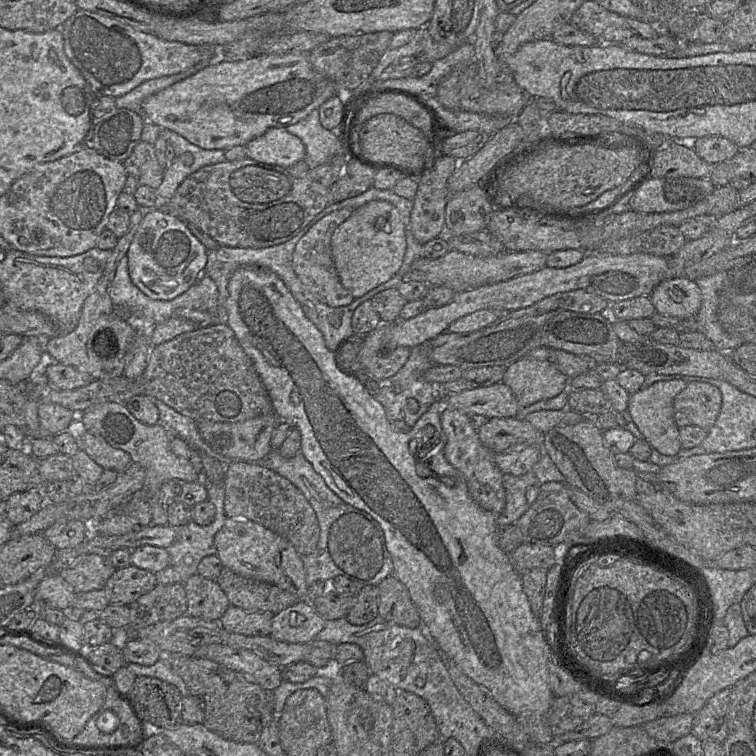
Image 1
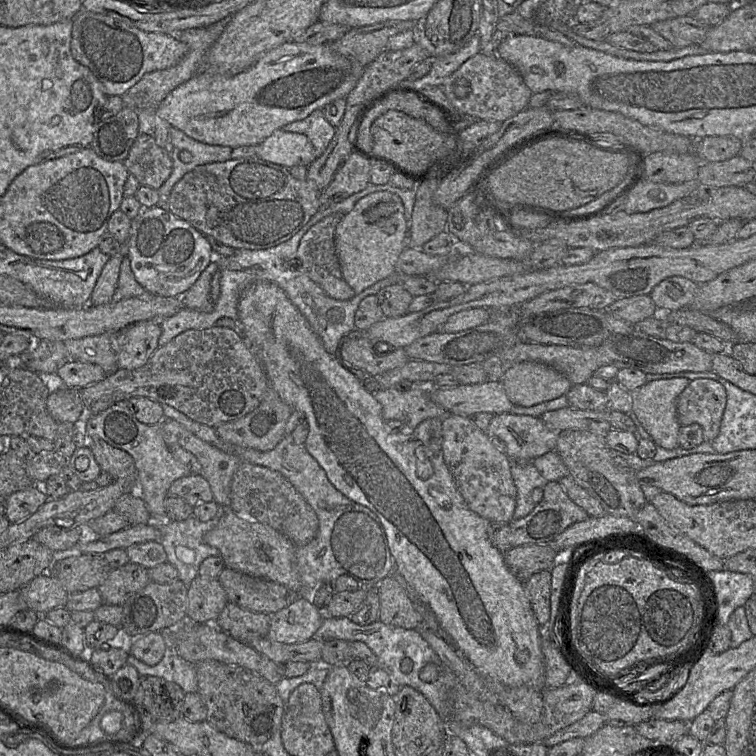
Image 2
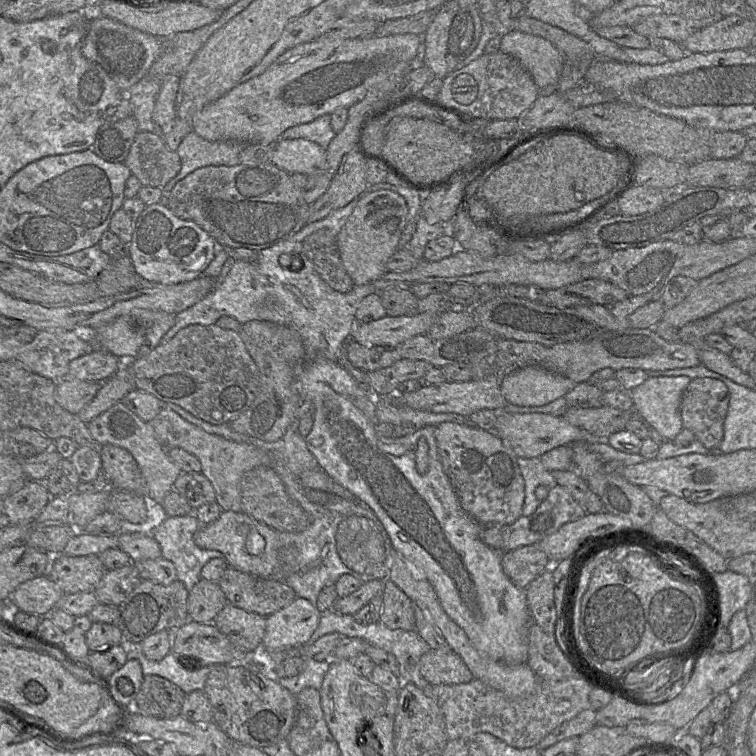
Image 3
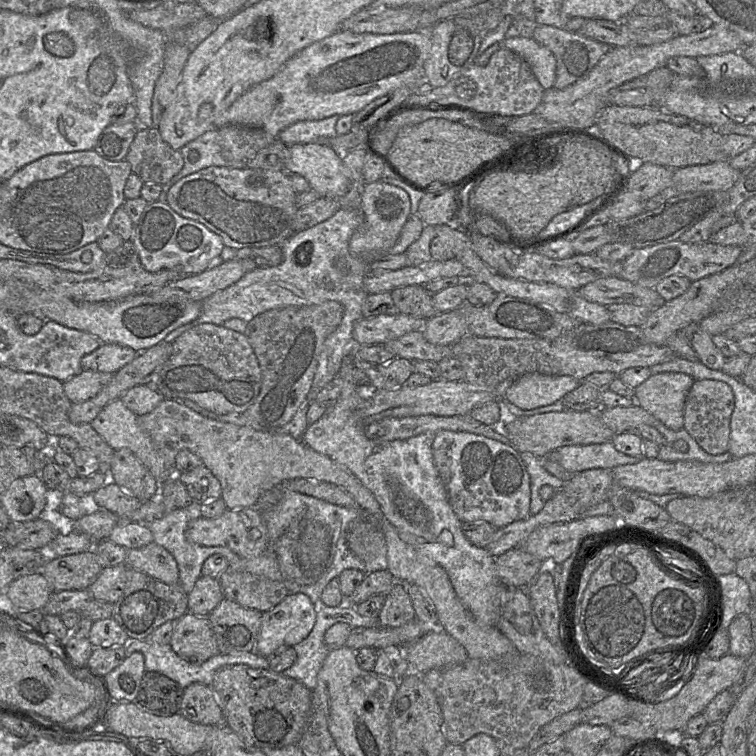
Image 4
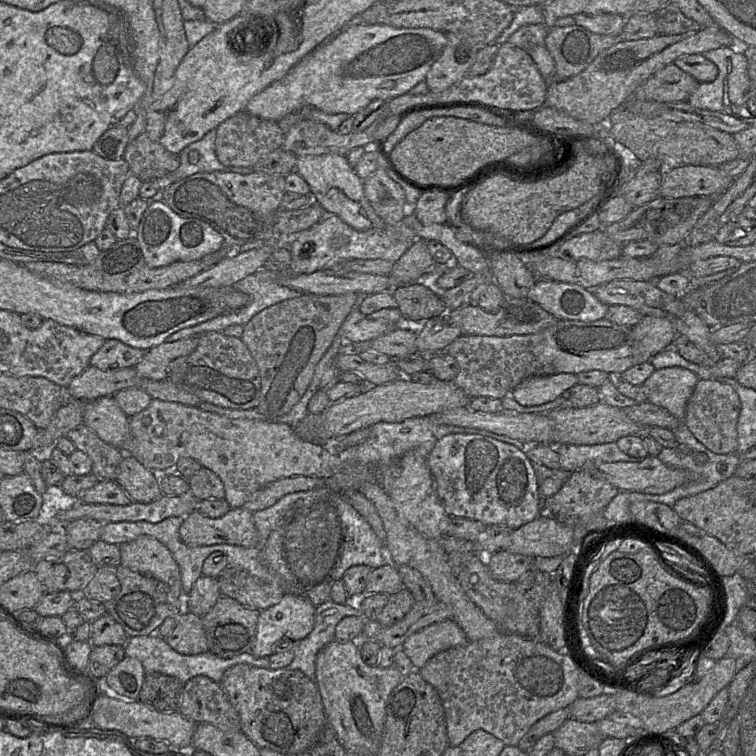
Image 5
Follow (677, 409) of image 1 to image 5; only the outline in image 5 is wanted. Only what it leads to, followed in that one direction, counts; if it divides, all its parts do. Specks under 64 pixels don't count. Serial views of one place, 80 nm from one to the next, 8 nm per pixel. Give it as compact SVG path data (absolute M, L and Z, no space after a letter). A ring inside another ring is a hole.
M699 379L688 400L683 424L710 451L716 454L735 453L738 448L740 410L741 402L732 386L716 379Z

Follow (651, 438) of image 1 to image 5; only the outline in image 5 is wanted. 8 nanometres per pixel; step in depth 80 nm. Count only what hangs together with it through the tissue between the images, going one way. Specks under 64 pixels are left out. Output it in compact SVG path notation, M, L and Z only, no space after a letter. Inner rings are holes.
M674 366L655 369L641 388L648 402L668 410L683 421L688 400L698 380L694 372Z

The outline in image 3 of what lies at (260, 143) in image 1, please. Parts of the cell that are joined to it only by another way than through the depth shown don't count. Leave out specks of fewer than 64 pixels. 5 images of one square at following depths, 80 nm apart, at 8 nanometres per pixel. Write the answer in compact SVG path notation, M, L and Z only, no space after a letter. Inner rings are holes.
M281 139L273 145L270 162L287 173L310 175L325 169L326 149L307 139Z

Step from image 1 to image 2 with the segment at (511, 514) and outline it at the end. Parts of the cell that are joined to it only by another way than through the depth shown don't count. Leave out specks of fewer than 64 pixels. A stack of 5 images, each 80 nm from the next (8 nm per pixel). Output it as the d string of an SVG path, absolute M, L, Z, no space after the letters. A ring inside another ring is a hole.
M533 460L527 463L511 462L511 476L517 489L513 520L518 520L527 516L536 506L532 491L537 487L543 488L548 481L536 469Z

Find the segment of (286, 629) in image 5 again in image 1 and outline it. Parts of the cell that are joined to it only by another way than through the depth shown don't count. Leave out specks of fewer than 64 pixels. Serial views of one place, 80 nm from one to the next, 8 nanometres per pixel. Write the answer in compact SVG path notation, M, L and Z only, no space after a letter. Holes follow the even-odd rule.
M299 599L274 614L270 636L283 642L309 644L325 623L308 599Z

